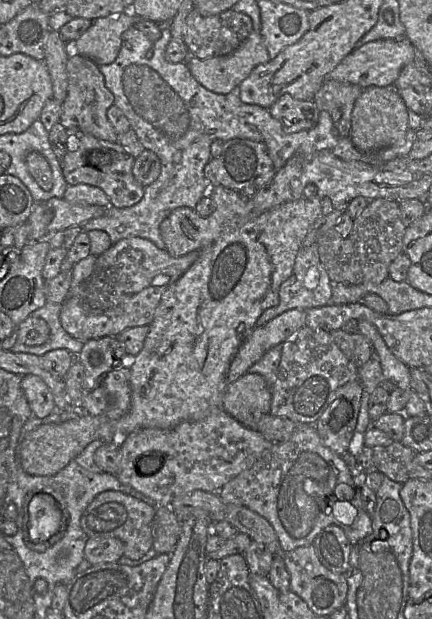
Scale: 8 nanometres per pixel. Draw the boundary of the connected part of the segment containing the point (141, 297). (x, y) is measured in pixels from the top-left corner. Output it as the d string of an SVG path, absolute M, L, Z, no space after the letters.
M130 237L112 244L96 257L90 277L62 303L60 322L75 339L85 342L104 336L117 337L124 330L149 326L162 294L197 260L198 251L175 258L148 239Z

